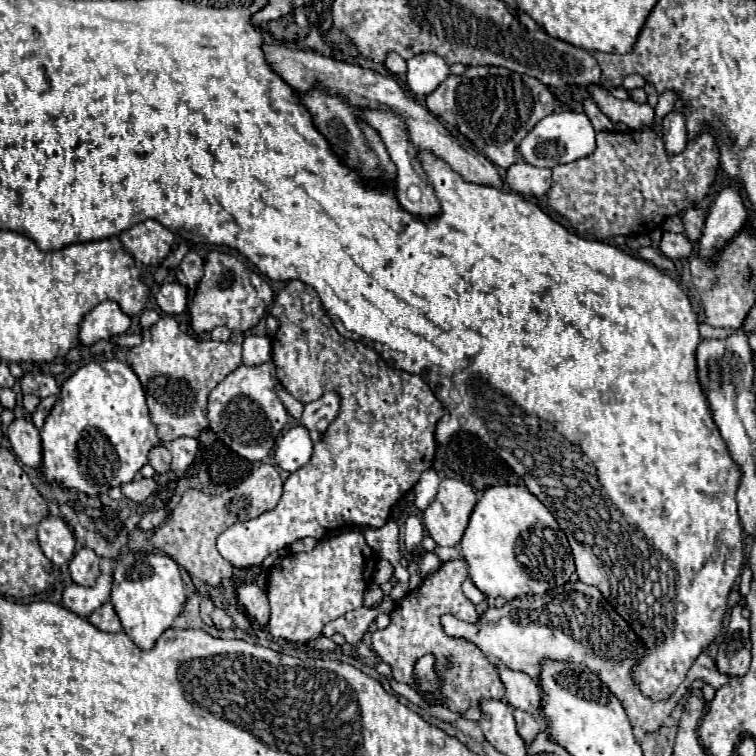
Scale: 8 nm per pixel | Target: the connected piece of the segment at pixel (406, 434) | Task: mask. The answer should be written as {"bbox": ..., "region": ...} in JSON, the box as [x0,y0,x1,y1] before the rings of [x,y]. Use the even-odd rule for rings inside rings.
{"bbox":[218,280,446,568],"region":[[[290,280],[274,298],[268,314],[278,320],[278,330],[272,338],[272,360],[280,384],[303,404],[317,400],[325,392],[336,392],[340,396],[340,412],[314,444],[310,462],[292,472],[284,482],[284,494],[278,506],[258,518],[238,522],[218,536],[218,552],[236,568],[262,564],[268,554],[306,536],[322,540],[326,534],[344,526],[382,528],[392,506],[414,488],[420,472],[426,472],[432,466],[436,452],[436,424],[446,412],[442,402],[420,376],[390,368],[372,348],[340,336],[330,318],[322,312],[320,298],[312,286],[300,280]]]}

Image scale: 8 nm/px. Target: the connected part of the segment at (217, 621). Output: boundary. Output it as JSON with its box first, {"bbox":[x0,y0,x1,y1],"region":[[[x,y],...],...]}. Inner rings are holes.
{"bbox":[210,608,232,630],"region":[[[214,608],[210,618],[212,618],[212,622],[214,622],[214,626],[218,630],[228,630],[232,626],[232,618],[230,618],[230,614],[224,608]]]}

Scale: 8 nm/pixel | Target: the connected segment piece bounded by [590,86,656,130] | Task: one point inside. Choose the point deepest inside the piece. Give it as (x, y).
(637, 116)

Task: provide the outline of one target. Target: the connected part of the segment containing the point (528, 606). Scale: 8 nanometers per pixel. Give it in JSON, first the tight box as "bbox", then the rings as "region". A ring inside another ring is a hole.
{"bbox":[442,582,730,732],"region":[[[566,582],[554,590],[548,590],[542,596],[520,596],[514,602],[504,604],[502,608],[488,608],[480,614],[478,622],[468,624],[450,614],[442,616],[442,626],[446,634],[456,638],[466,638],[474,642],[490,664],[496,668],[510,668],[526,672],[530,678],[538,678],[542,670],[542,660],[558,660],[558,662],[574,662],[588,666],[622,702],[630,724],[642,728],[644,732],[656,732],[662,722],[676,708],[680,698],[686,694],[688,686],[696,678],[704,678],[716,690],[724,686],[730,678],[726,674],[718,674],[714,660],[704,650],[692,668],[688,670],[684,682],[676,688],[676,692],[666,700],[652,700],[640,692],[632,678],[632,670],[644,658],[644,644],[638,634],[628,626],[628,622],[612,608],[612,604],[602,596],[596,586],[588,586],[578,582]],[[628,628],[630,628],[630,652],[628,652]]]}

